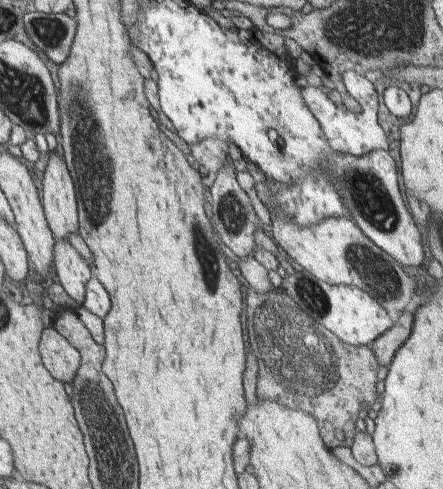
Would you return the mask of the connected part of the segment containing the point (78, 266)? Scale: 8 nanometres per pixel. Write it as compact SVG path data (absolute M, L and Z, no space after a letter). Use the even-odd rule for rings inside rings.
M55 239L53 261L55 280L70 298L83 303L86 283L93 276L87 260L72 246L70 240Z

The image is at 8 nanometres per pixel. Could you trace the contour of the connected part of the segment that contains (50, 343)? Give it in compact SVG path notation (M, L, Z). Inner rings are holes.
M52 326L42 331L39 351L47 371L56 380L71 384L81 367L78 350Z

